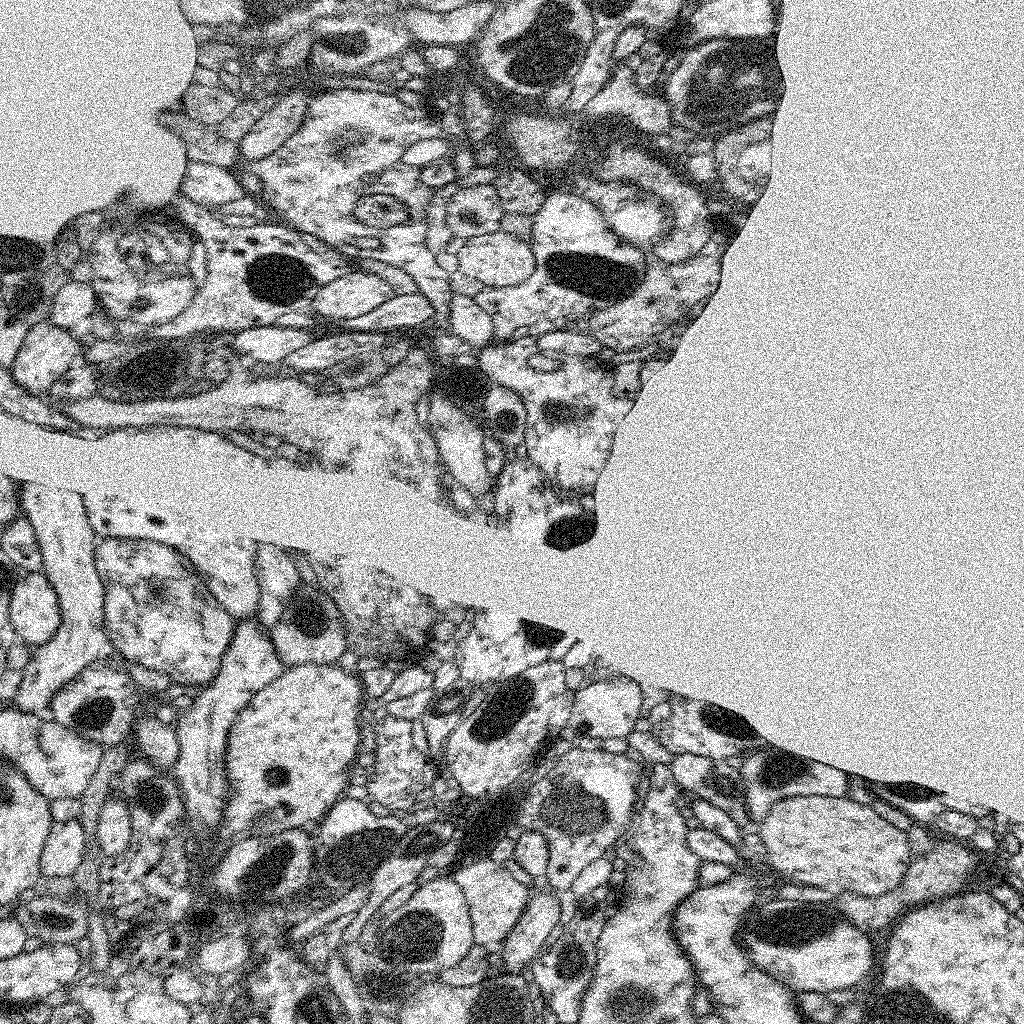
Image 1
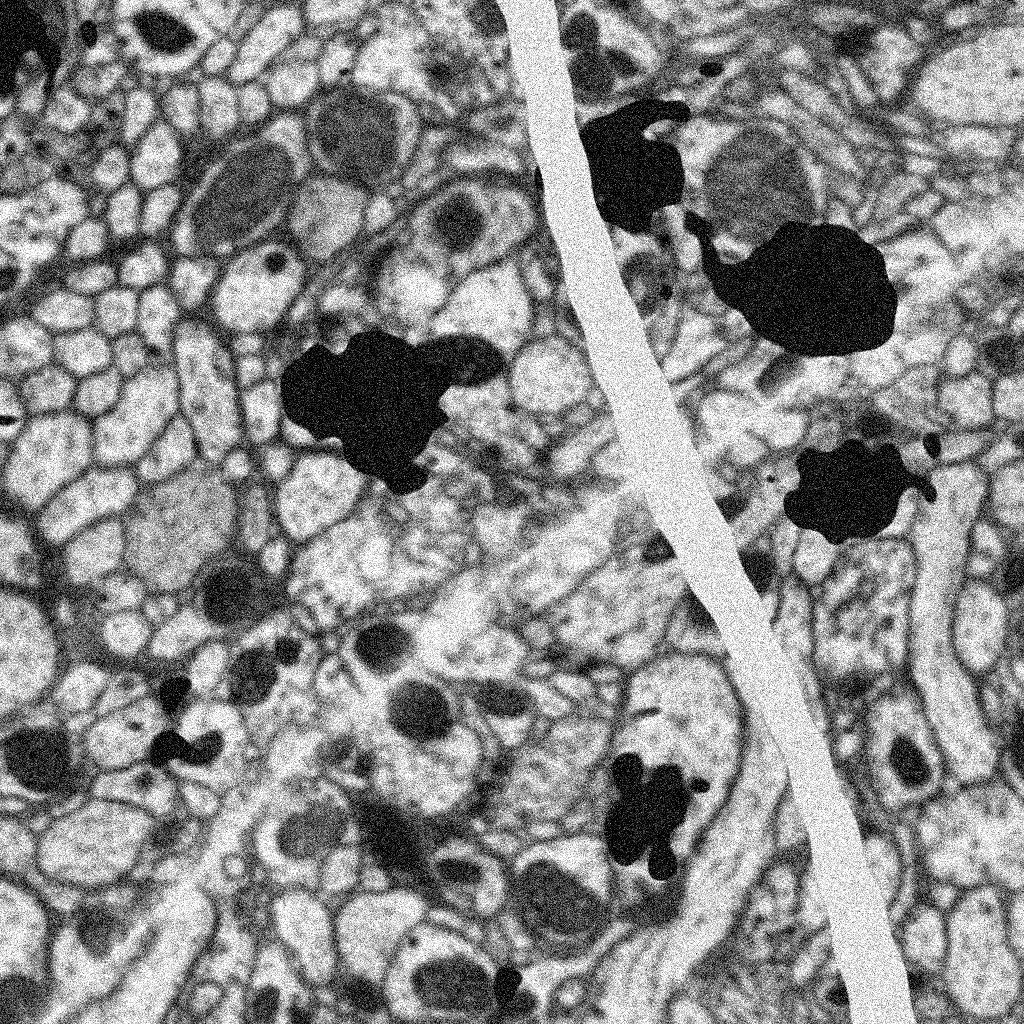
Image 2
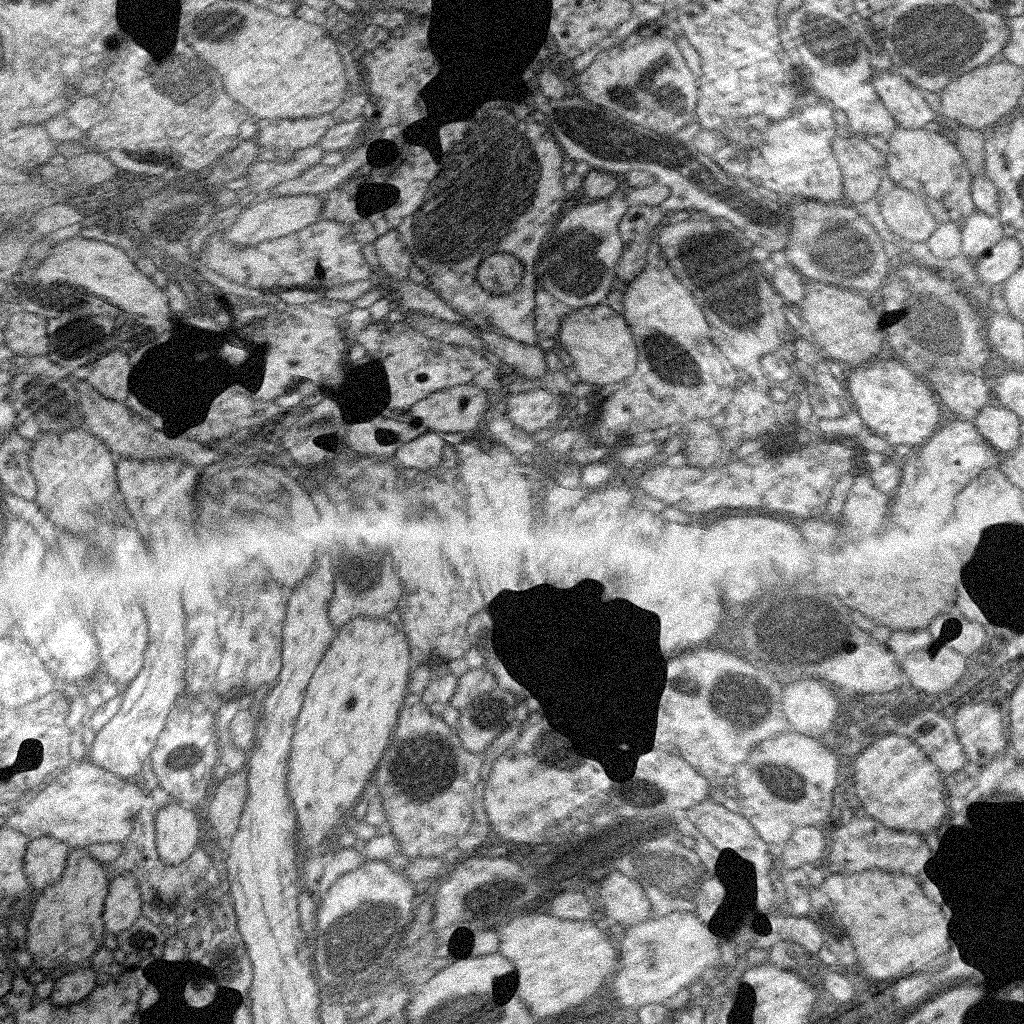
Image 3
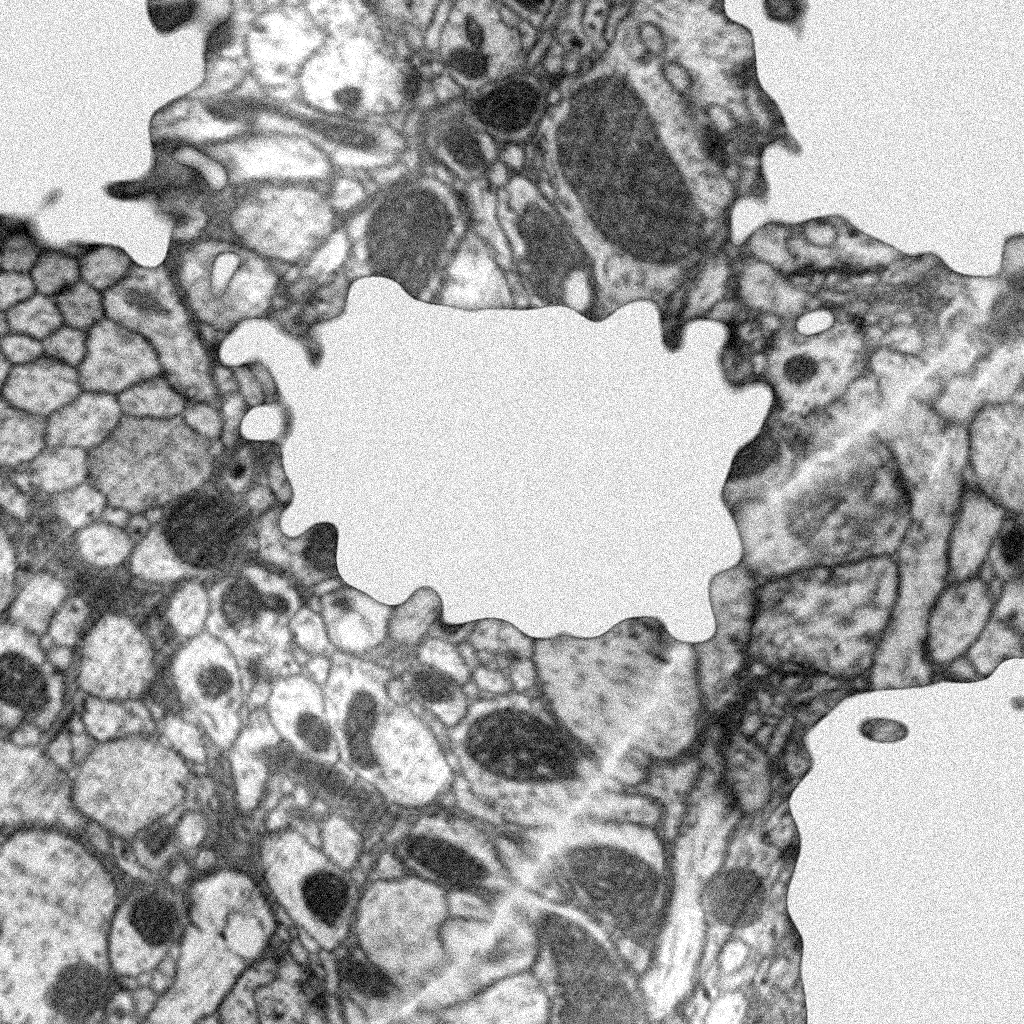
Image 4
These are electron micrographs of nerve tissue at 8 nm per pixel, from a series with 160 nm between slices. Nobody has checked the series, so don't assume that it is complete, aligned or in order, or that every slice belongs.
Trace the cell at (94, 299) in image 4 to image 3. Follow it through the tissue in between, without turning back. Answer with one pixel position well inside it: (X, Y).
(1021, 468)

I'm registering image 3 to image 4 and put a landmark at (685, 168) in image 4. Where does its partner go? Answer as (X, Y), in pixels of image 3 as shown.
(417, 187)

